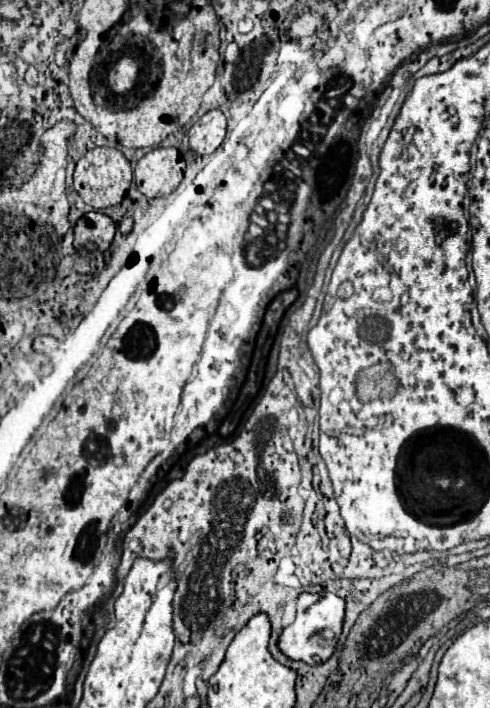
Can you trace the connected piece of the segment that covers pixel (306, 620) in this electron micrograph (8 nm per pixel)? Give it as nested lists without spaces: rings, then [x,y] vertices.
[[[326,591],[324,593],[302,593],[298,597],[296,621],[282,631],[282,637],[278,643],[282,653],[286,653],[290,659],[298,659],[310,665],[328,661],[342,635],[344,609],[346,609],[346,601],[338,597],[336,593],[326,593]]]

